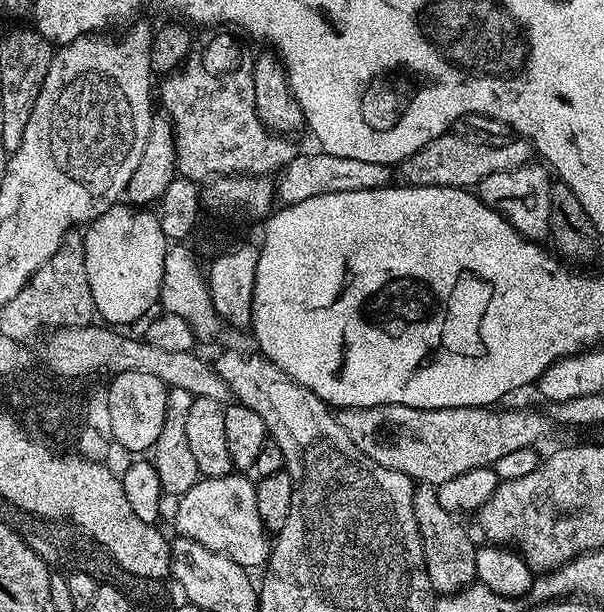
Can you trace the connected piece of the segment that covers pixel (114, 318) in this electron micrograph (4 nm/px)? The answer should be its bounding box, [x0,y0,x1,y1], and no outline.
[82,205,169,324]

